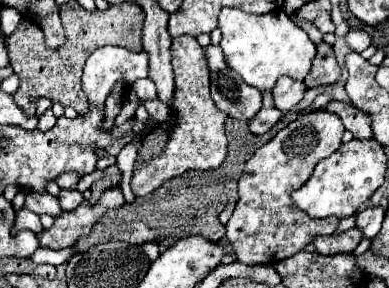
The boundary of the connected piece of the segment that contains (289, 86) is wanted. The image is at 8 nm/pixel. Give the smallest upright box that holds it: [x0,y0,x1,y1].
[271,77,305,111]

